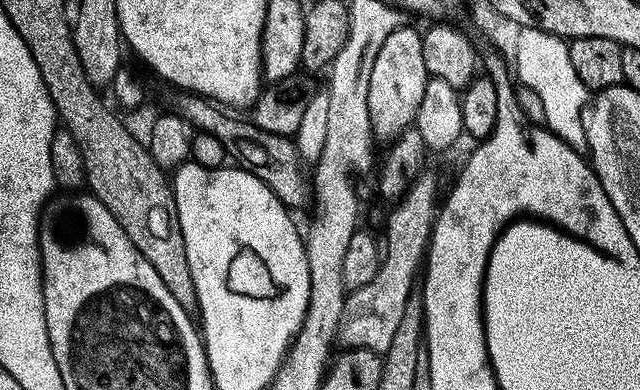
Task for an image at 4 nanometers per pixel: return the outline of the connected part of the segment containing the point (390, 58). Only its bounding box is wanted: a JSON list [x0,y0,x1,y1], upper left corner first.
[369,42,429,141]

